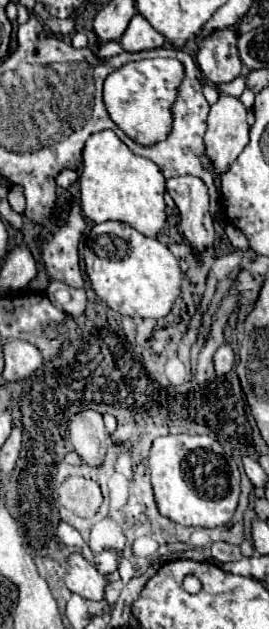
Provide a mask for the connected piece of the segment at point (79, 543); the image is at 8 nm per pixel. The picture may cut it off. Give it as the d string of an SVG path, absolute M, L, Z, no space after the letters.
M65 523L65 525L61 525L61 527L57 529L57 535L59 535L59 539L61 539L65 545L69 545L69 547L77 547L77 549L83 549L84 557L92 565L95 565L93 561L93 553L87 543L83 541L83 537L79 535L79 531L77 531L77 529L73 529L71 525L67 525L67 523Z

